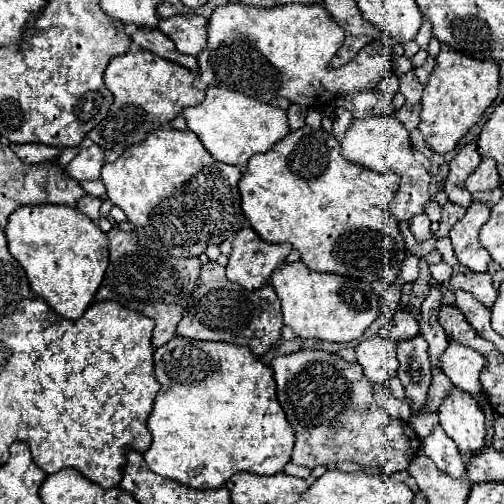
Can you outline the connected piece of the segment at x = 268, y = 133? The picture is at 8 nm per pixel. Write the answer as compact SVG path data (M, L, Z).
M208 87L204 101L184 109L182 115L186 119L188 129L198 135L206 151L216 161L238 165L238 167L246 167L252 155L266 153L290 133L290 125L284 109L272 107L268 103L260 103L238 91L226 91L220 87Z

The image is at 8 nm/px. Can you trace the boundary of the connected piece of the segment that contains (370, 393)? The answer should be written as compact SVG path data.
M298 351L292 355L276 357L270 363L274 371L276 381L276 393L282 409L286 411L286 417L290 425L296 431L296 445L292 453L292 463L304 465L304 467L316 467L316 465L328 465L328 463L340 463L340 461L354 461L364 467L386 467L388 473L404 471L412 457L422 447L420 437L410 427L410 437L406 433L406 425L380 409L374 401L374 385L364 377L360 363L348 363L336 353L328 351Z

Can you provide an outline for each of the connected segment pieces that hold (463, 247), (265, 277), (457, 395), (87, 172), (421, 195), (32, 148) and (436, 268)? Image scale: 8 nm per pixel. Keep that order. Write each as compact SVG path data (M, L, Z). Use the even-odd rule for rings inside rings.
M472 203L466 215L452 227L450 241L460 265L472 271L484 271L492 257L480 245L478 231L490 219L490 209L484 203Z
M246 227L234 237L226 277L248 291L256 291L270 281L270 275L286 261L290 251L292 245L266 243L252 227Z
M454 389L446 399L444 403L440 405L440 425L444 427L444 431L448 433L450 439L456 441L458 445L458 451L462 455L468 455L470 451L478 451L484 447L484 435L486 435L486 429L484 429L484 413L482 409L478 407L476 399L460 389Z
M98 145L82 149L68 165L66 171L76 181L94 181L100 179L100 169L106 165L104 151Z
M394 113L376 115L376 117L368 117L368 119L354 119L342 139L342 157L346 157L346 161L352 161L354 165L370 167L374 171L394 171L402 177L400 189L392 203L392 213L396 215L398 221L412 219L414 215L422 213L426 203L430 201L432 177L424 169L424 165L416 161L416 157L412 153L412 143L410 143L408 131L394 117Z
M10 143L12 151L28 163L42 163L48 159L54 159L60 155L60 147L50 147L50 145L42 145L42 143Z
M444 261L442 263L436 263L436 265L430 265L430 271L432 271L432 277L438 281L438 283L444 283L452 277L452 267L446 265Z

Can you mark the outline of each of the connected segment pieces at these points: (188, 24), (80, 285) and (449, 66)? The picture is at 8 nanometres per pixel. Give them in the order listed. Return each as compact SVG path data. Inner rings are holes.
M172 15L162 19L158 29L174 41L180 53L198 55L208 41L206 25L208 21L200 15Z
M24 205L18 207L6 225L6 239L8 239L8 249L10 253L20 261L24 267L32 291L42 297L50 309L60 313L66 319L76 319L82 317L88 305L92 303L102 277L108 267L108 239L106 233L92 223L92 219L84 217L74 207L62 207L62 205Z
M442 45L436 67L432 69L430 81L424 87L422 95L422 113L420 113L420 133L424 135L426 149L438 155L446 155L456 149L458 141L470 131L474 123L480 121L484 111L498 97L498 65L492 61L478 61L466 57L452 47Z

